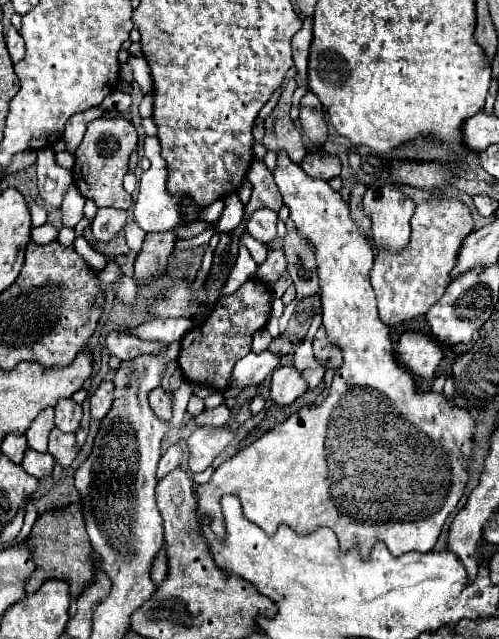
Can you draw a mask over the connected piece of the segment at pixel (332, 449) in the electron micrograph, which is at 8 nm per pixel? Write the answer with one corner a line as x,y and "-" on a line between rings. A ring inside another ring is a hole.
285,151
277,153
273,177
299,235
311,241
317,251
323,325
343,351
343,363
335,371
329,389
309,411
297,411
285,423
241,449
235,457
223,461
213,471
209,483
197,487
197,517
203,519
209,515
213,519
213,531
221,537
223,519
219,499
221,495
233,493
239,495
243,503
243,515
269,535
273,535
281,523
289,523
289,527
299,533
327,525
337,533
343,551
359,545
361,553
367,555
373,543
381,539
393,555
405,555
409,551
427,553
435,547
447,517
465,493
473,457
471,437
475,433
475,421
467,415
467,409
455,407
443,393
419,391
413,373
397,361
395,345
389,337
391,329
377,313
377,299
371,287
375,251
369,235
351,219
349,205
341,199
341,193
331,189
327,181
305,175

